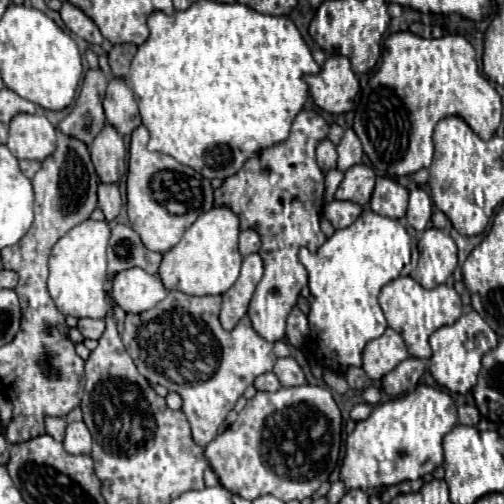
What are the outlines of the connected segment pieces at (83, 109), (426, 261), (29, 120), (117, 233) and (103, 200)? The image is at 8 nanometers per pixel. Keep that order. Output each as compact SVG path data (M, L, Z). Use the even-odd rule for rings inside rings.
M88 70L76 106L58 124L58 130L90 146L94 142L94 136L98 136L98 132L102 132L102 128L106 126L104 110L102 110L104 90L106 90L106 78L102 70Z
M428 228L417 243L419 260L417 269L411 274L425 289L446 284L456 268L456 244L438 228Z
M16 114L6 146L18 160L46 160L56 148L56 128L44 114Z
M116 224L108 242L108 278L122 270L140 266L142 270L156 274L162 254L146 250L140 236L126 224Z
M100 184L98 186L98 208L104 212L106 222L112 222L120 212L122 200L116 184Z

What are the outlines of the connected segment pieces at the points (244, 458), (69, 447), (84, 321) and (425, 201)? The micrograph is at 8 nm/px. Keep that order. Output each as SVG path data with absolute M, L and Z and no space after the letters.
M302 384L278 392L258 392L250 398L236 422L206 446L206 458L220 484L232 494L254 500L272 494L282 502L304 500L330 478L338 464L342 416L322 386Z
M72 422L66 428L66 438L64 438L64 450L68 454L90 454L92 452L92 436L86 428L84 422Z
M80 318L78 320L78 330L82 332L84 338L98 340L102 336L102 332L106 330L106 322L104 320L92 320L92 318Z
M414 188L410 192L408 212L406 212L406 224L414 228L416 232L422 232L428 228L432 216L432 200L424 188Z

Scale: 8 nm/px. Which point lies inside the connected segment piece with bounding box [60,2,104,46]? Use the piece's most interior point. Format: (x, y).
(76, 21)

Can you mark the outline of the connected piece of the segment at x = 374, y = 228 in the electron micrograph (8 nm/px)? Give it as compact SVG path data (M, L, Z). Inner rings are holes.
M364 210L352 226L336 230L316 254L308 250L300 252L300 262L308 270L310 340L320 364L340 374L350 366L362 364L364 346L388 328L378 304L378 294L382 286L396 280L404 265L410 262L412 246L412 238L402 220Z

